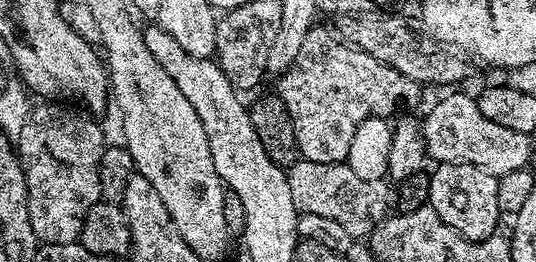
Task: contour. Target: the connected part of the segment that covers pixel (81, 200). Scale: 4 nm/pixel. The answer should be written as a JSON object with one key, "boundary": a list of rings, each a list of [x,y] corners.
{"boundary":[[[40,103],[40,106],[29,108],[23,125],[18,130],[18,138],[20,137],[20,145],[18,141],[18,152],[20,155],[20,166],[24,168],[24,182],[26,183],[26,191],[28,192],[28,206],[30,207],[30,227],[34,227],[34,235],[37,242],[45,245],[71,245],[79,242],[80,232],[82,231],[82,223],[86,219],[86,215],[90,211],[90,207],[94,207],[101,201],[100,184],[98,183],[98,163],[102,159],[106,148],[106,140],[104,141],[104,133],[100,130],[100,125],[91,116],[83,117],[80,113],[75,113],[72,109],[63,109],[60,105],[48,105],[52,103]]]}

